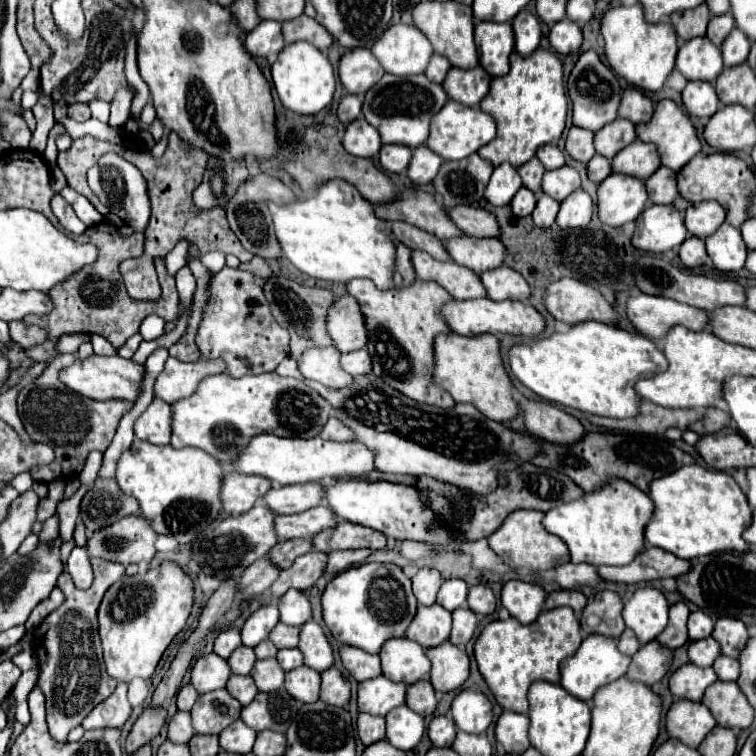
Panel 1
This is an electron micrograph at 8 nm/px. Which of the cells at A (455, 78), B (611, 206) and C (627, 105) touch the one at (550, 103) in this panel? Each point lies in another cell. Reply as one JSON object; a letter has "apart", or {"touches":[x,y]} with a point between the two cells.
{"A":{"touches":[487,93]},"B":"apart","C":"apart"}

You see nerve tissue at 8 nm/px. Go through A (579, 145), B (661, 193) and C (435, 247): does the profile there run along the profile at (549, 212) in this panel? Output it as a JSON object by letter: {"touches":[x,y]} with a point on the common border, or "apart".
{"A":"apart","B":"apart","C":"apart"}

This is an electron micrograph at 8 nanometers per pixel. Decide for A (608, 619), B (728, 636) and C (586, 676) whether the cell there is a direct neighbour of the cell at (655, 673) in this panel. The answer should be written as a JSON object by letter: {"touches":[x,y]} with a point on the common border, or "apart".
{"A":"apart","B":"apart","C":{"touches":[628,666]}}

